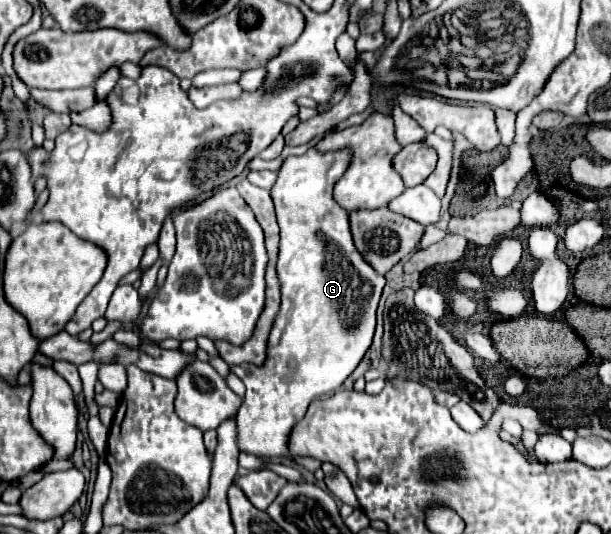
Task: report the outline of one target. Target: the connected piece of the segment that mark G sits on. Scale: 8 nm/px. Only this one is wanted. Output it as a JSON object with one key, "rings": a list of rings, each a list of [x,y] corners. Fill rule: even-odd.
{"rings":[[[310,149],[300,157],[288,157],[280,171],[278,181],[272,187],[272,199],[276,207],[276,217],[280,225],[280,257],[278,257],[278,277],[282,283],[282,305],[280,313],[274,321],[268,355],[264,365],[256,367],[250,363],[232,367],[244,385],[246,397],[238,411],[238,447],[240,451],[260,455],[260,457],[290,457],[296,465],[316,471],[322,461],[312,457],[292,457],[288,451],[288,439],[292,427],[304,417],[308,405],[334,389],[338,389],[348,375],[358,367],[364,353],[372,345],[374,327],[376,327],[376,307],[382,295],[382,287],[386,279],[378,275],[356,251],[348,211],[334,201],[334,185],[344,175],[352,161],[350,149],[338,151],[316,151]]]}

